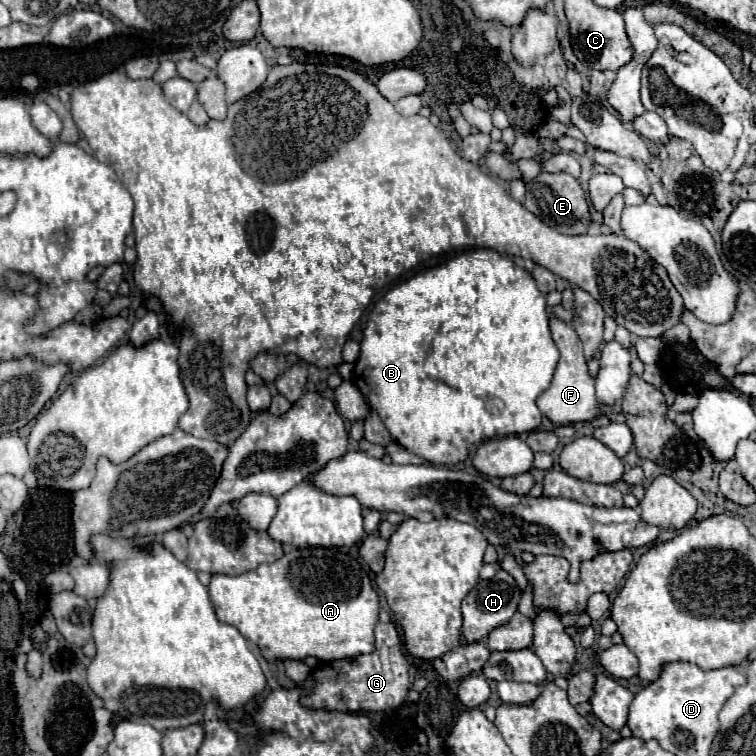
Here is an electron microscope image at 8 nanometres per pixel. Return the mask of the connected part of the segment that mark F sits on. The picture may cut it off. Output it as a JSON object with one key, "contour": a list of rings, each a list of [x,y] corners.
{"contour":[[[550,316],[550,334],[560,352],[560,362],[556,366],[550,388],[538,396],[538,408],[546,418],[550,418],[558,426],[574,424],[574,422],[588,422],[594,416],[598,416],[600,404],[594,394],[594,378],[588,374],[588,364],[582,354],[582,342],[576,336],[572,326],[568,326],[562,320],[556,320],[554,316]]]}

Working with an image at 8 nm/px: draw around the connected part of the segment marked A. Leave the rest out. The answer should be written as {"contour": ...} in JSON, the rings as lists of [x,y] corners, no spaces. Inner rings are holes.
{"contour":[[[292,548],[276,562],[260,564],[256,570],[240,576],[212,574],[208,594],[218,620],[236,626],[246,640],[258,646],[262,658],[268,662],[304,660],[308,656],[332,662],[374,652],[374,626],[380,610],[378,594],[366,570],[352,556],[336,548]]]}

